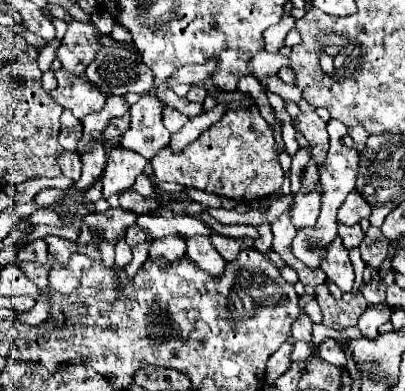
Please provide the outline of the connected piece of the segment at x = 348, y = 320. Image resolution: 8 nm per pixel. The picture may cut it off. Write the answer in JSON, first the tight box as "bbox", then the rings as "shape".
{"bbox":[315,282,367,330],"shape":[[[327,282],[315,288],[315,298],[323,312],[323,324],[333,330],[345,330],[347,326],[357,326],[359,316],[367,308],[365,298],[361,298],[361,296],[347,298],[347,300],[335,300],[331,296]]]}

